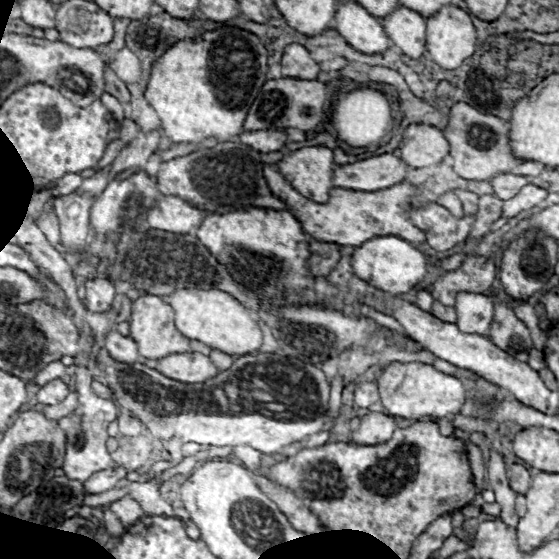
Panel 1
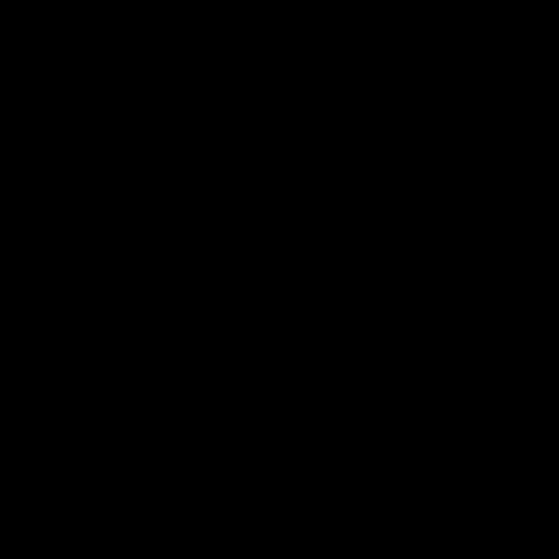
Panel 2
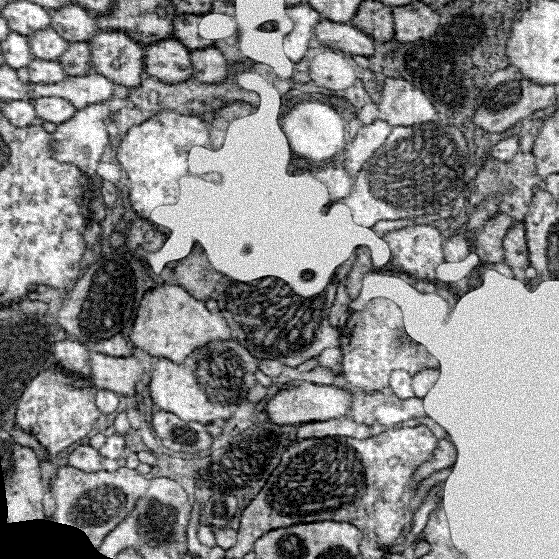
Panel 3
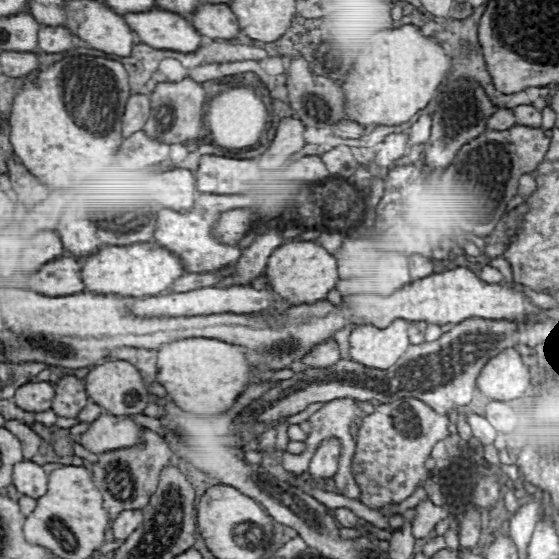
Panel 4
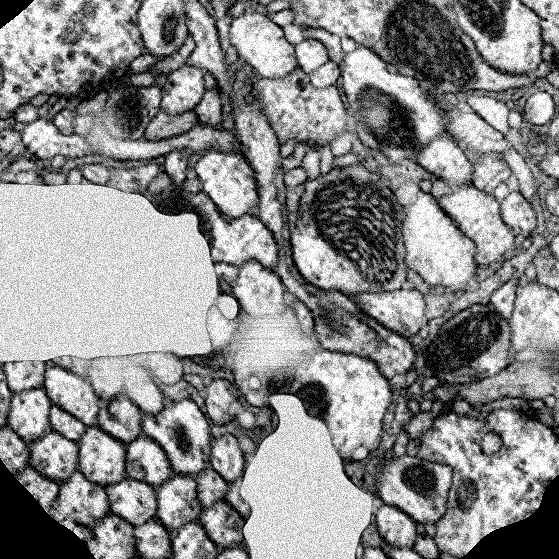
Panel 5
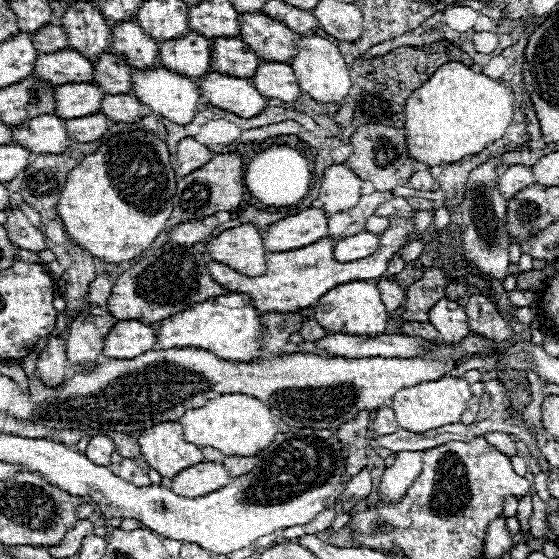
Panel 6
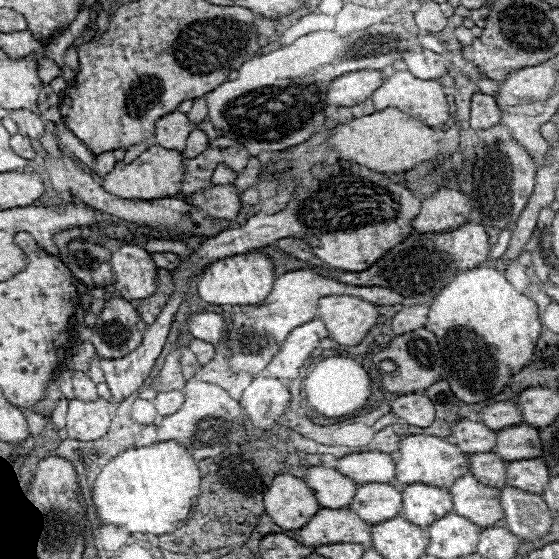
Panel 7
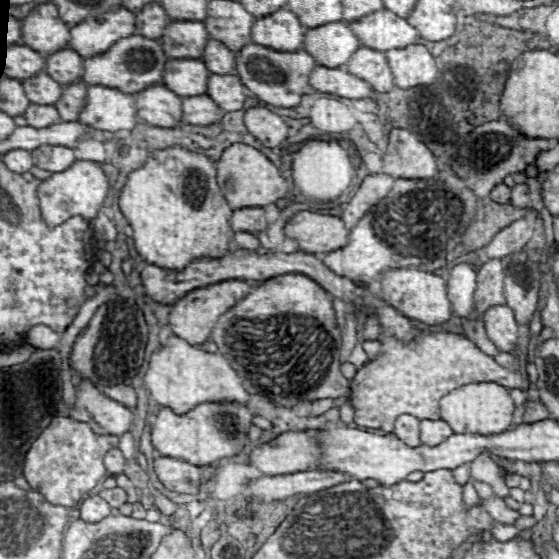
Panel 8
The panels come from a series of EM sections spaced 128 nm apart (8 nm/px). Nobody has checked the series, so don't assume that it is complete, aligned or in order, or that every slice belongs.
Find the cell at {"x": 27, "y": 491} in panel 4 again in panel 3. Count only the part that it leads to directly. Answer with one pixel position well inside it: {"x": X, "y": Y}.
{"x": 86, "y": 459}

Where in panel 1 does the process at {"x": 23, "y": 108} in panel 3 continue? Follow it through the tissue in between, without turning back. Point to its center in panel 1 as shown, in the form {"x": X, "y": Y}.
{"x": 37, "y": 11}

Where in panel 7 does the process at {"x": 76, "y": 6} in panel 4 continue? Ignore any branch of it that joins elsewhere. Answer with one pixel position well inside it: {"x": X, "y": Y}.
{"x": 425, "y": 459}

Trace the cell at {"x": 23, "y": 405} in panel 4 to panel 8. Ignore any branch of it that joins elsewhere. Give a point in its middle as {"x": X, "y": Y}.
{"x": 127, "y": 396}

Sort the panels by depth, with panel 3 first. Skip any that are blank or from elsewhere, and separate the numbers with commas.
3, 8, 5, 7, 1, 6, 4

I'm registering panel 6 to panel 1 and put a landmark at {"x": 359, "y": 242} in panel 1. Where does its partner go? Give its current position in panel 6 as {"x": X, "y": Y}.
{"x": 324, "y": 295}

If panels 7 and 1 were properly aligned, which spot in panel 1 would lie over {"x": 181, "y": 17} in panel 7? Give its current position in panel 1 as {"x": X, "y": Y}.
{"x": 321, "y": 518}

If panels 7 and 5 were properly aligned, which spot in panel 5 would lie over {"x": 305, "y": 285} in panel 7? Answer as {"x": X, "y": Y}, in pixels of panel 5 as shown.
{"x": 268, "y": 247}

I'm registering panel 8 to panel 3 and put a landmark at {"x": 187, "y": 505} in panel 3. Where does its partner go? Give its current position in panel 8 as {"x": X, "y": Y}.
{"x": 197, "y": 553}

